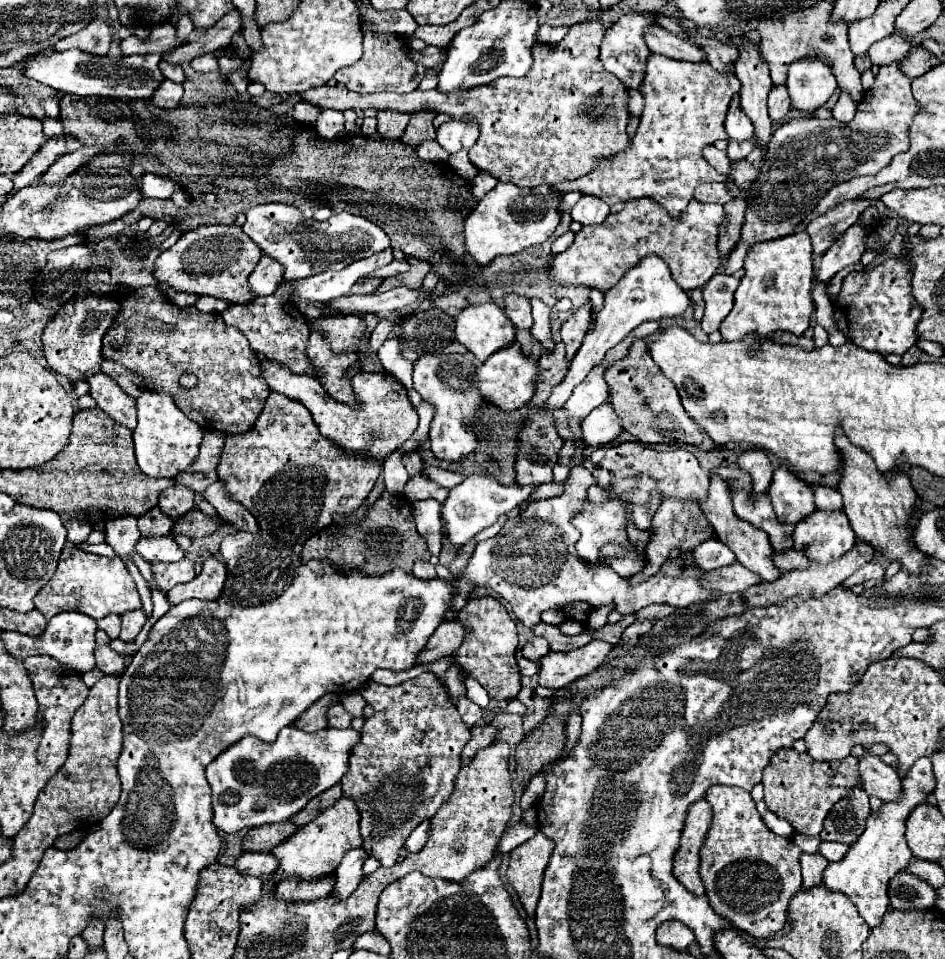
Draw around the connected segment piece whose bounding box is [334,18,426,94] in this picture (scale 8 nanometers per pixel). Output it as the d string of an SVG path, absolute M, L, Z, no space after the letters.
M360 18L360 26L364 32L364 56L356 64L342 68L334 76L336 82L340 82L348 90L360 92L360 94L386 92L386 90L404 94L404 92L416 90L426 74L426 68L410 58L410 46L408 46L406 38L400 34L378 34L372 30L372 24L364 22L362 18Z

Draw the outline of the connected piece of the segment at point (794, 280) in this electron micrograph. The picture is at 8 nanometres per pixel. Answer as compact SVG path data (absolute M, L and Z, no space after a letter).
M804 230L784 236L782 240L756 244L746 258L744 272L746 274L734 294L734 308L720 326L724 342L742 342L750 334L768 340L778 330L802 336L810 328L816 310L812 300L814 266L810 236Z

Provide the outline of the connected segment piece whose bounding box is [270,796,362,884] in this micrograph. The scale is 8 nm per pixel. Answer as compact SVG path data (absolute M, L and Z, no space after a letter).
M340 798L338 802L334 802L334 806L326 808L324 812L320 812L310 824L298 828L288 840L280 842L272 854L278 860L278 870L270 876L270 880L274 884L278 884L280 880L304 880L304 882L312 882L318 878L326 878L332 876L342 860L342 856L348 850L360 848L360 836L358 836L358 810L354 808L354 802L350 798Z

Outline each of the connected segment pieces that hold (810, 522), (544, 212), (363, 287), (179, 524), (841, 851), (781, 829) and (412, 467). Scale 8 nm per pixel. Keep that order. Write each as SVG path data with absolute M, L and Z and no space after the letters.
M818 510L794 526L792 540L796 552L804 552L810 562L820 564L840 560L856 544L854 530L844 512Z
M498 182L476 208L464 220L464 244L466 252L478 266L486 266L490 260L502 254L516 254L528 246L546 242L560 220L560 198L550 194L550 186L520 188L512 182Z
M364 280L364 282L358 282L358 284L354 284L352 294L370 294L370 292L374 292L380 284L382 284L382 280Z
M190 510L182 518L174 520L170 536L180 536L182 534L182 536L188 536L190 540L202 538L202 536L212 534L216 530L216 526L220 526L220 522L222 522L220 518L208 518L200 510Z
M822 842L820 844L820 854L828 860L828 862L838 862L846 856L850 846L846 844L838 844L838 842Z
M764 801L758 802L756 806L762 820L766 822L766 826L770 826L772 832L776 832L776 834L780 834L780 836L792 836L792 834L794 834L794 828L790 828L790 824L788 824L786 820L774 816L774 814L766 808L766 803Z
M408 452L408 454L402 458L402 462L404 462L404 468L408 470L410 476L418 476L418 474L420 474L422 458L420 458L418 452Z

